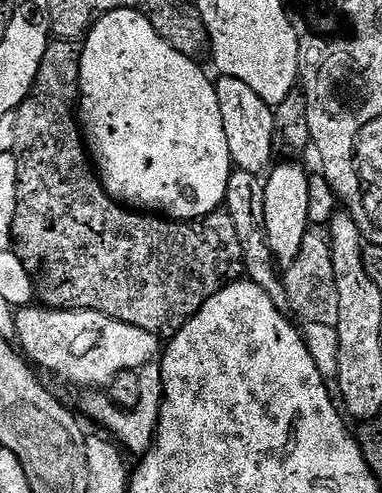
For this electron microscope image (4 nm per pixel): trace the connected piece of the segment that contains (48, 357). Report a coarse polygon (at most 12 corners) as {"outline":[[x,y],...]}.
{"outline":[[18,309],[24,357],[80,388],[140,371],[159,339],[94,310]]}

